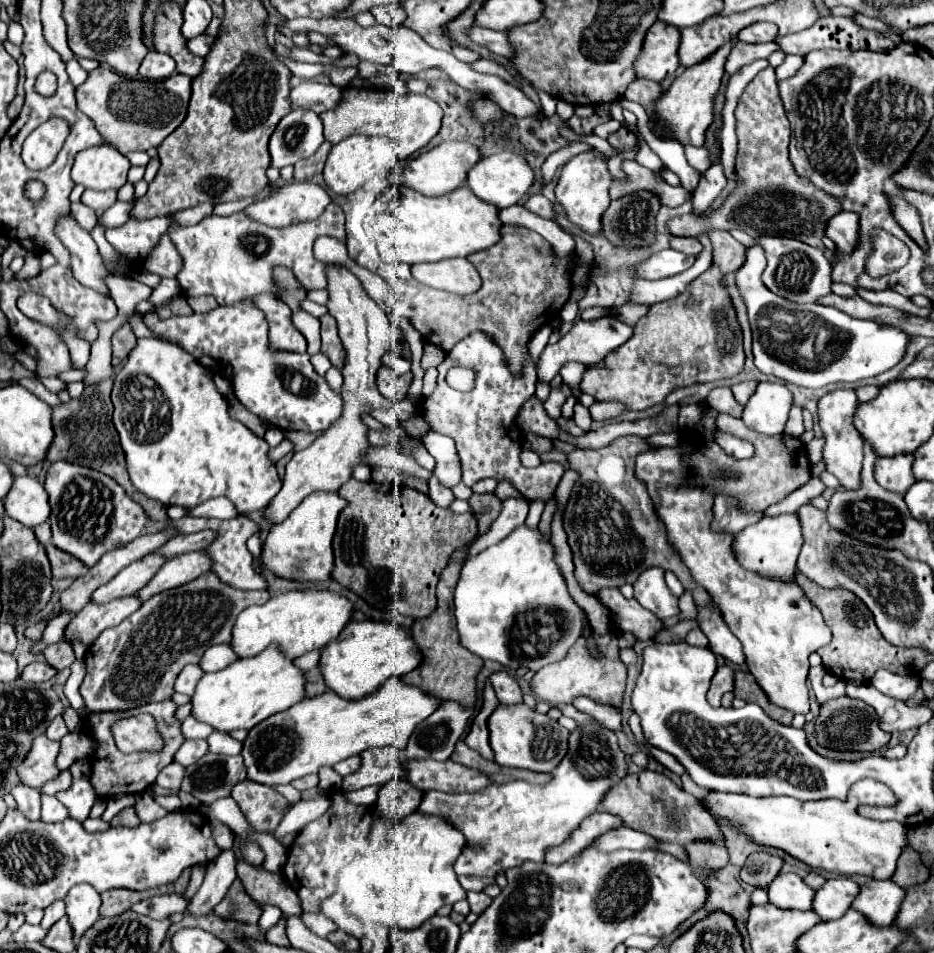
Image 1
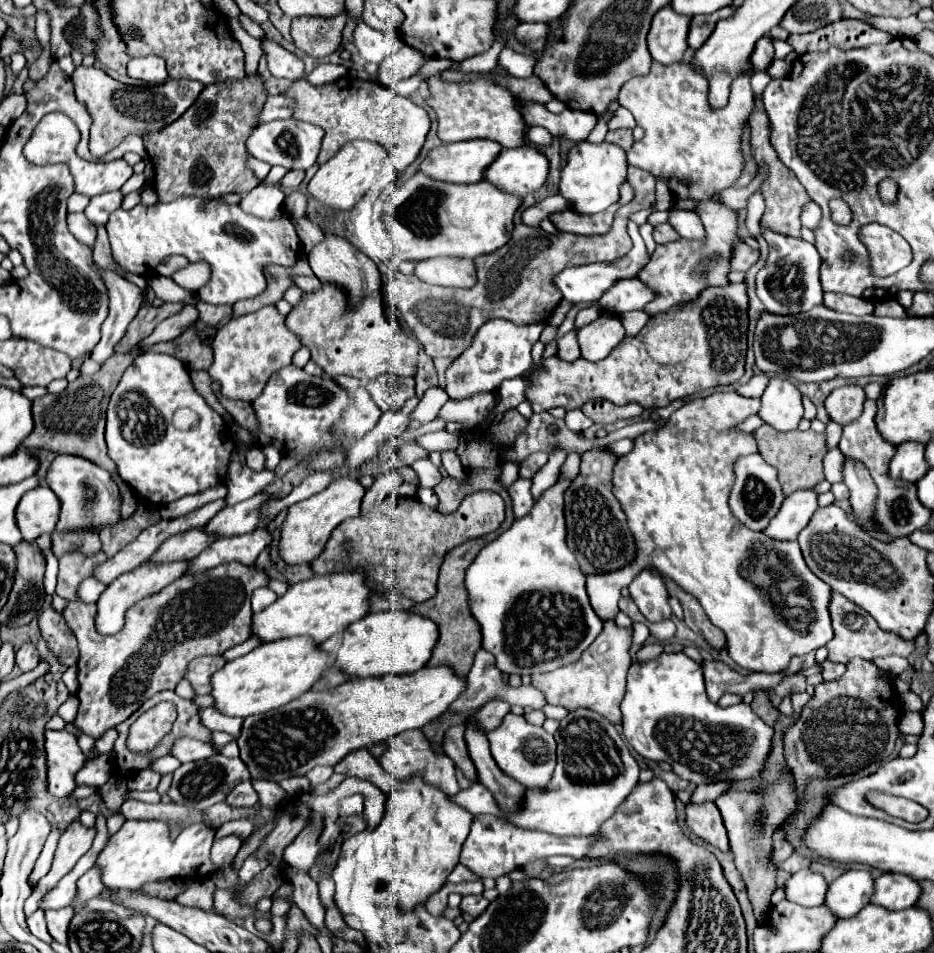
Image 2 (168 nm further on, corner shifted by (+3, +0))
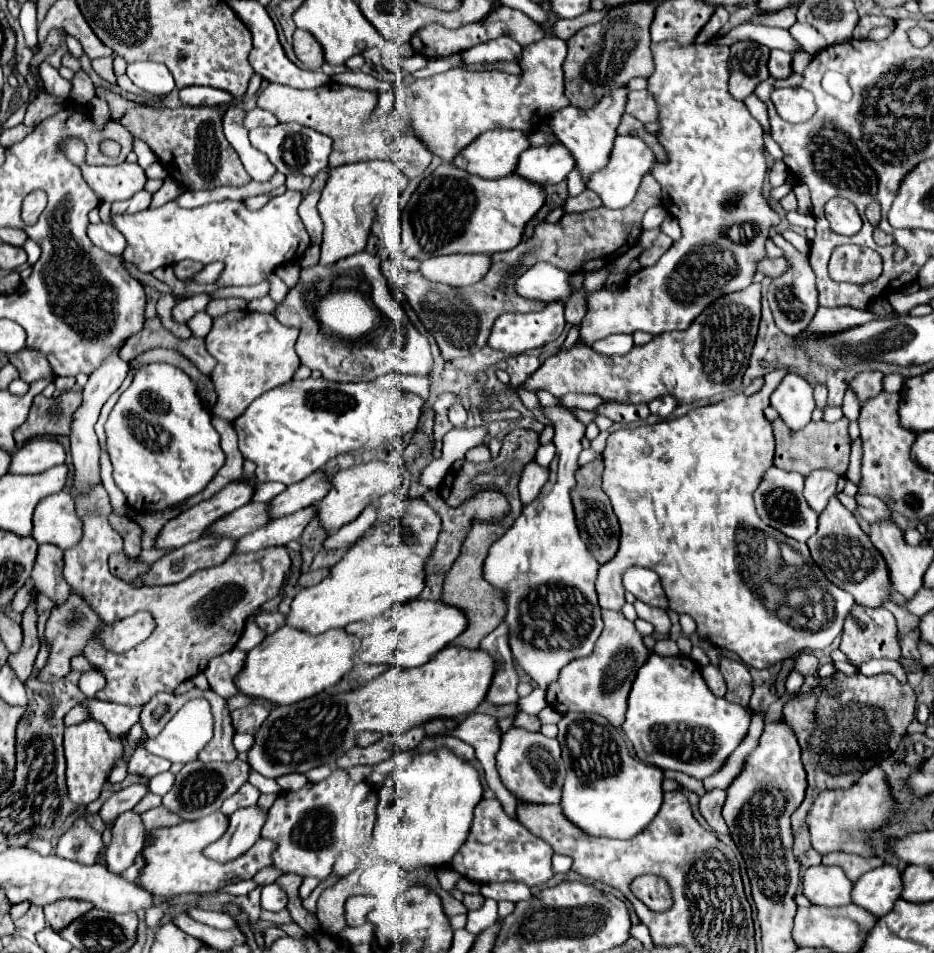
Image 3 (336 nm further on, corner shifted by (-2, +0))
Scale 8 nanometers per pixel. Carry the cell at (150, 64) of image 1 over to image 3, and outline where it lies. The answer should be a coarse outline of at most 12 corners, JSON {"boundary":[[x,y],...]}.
{"boundary":[[156,62],[128,64],[140,90],[166,96],[176,88],[172,74]]}

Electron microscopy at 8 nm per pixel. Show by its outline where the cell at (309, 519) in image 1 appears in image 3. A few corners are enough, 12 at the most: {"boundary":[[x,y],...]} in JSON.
{"boundary":[[386,462],[340,470],[316,502],[322,526],[340,526],[402,486]]}

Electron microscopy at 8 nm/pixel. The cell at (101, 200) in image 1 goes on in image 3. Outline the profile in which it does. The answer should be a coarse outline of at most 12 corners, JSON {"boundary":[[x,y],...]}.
{"boundary":[[140,190],[130,200],[114,202],[112,214],[140,212],[150,206],[152,194]]}

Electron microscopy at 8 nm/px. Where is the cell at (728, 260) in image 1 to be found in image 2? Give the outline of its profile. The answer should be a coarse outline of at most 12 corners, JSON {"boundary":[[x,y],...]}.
{"boundary":[[737,242],[731,250],[731,270],[745,272],[759,250]]}

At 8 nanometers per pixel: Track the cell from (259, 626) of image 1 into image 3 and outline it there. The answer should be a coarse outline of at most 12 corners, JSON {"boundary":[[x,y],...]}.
{"boundary":[[376,520],[286,624],[310,634],[420,596],[442,520]]}

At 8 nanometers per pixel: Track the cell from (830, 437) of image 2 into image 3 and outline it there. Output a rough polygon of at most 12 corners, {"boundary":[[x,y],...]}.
{"boundary":[[852,388],[844,394],[844,416],[850,422],[858,420],[860,400]]}

